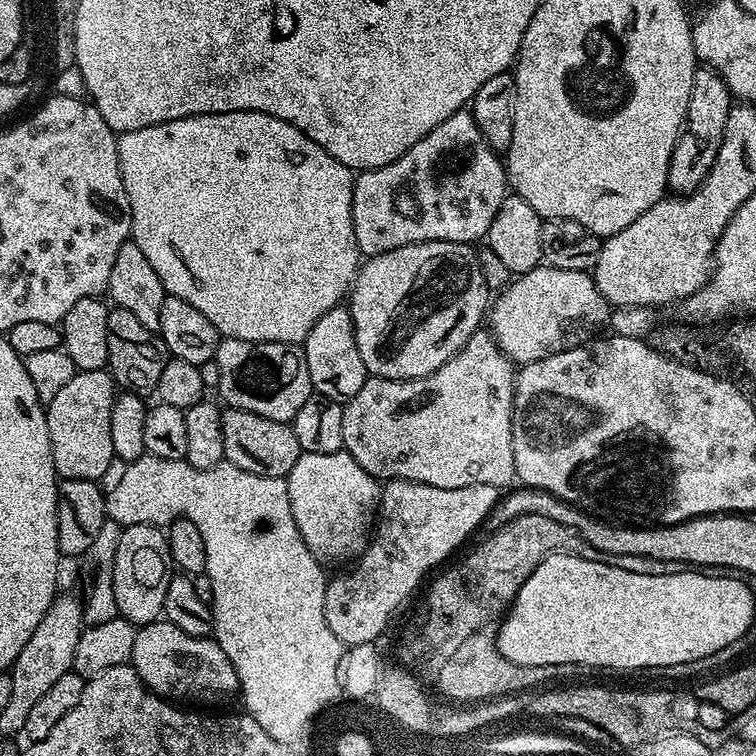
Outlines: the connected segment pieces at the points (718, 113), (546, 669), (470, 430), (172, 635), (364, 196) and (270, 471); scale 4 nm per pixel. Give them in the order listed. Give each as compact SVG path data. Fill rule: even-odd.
M697 67L694 82L690 86L686 127L681 131L680 141L674 146L674 154L670 158L668 186L673 193L693 192L706 178L706 174L710 174L722 146L728 112L733 107L732 91L726 86L726 82L722 82L720 75L710 67Z
M490 626L490 636L474 636L470 640L470 645L458 646L450 654L452 660L442 672L442 686L446 690L445 699L460 704L474 704L482 701L482 694L492 694L492 692L502 692L508 688L518 688L530 682L541 682L548 684L560 672L558 666L541 666L541 668L518 668L512 666L512 662L497 650L496 636L498 631Z
M477 330L466 346L454 354L454 358L422 378L387 380L381 376L369 376L362 390L358 390L358 394L351 396L344 404L343 451L350 453L367 474L375 476L380 482L409 480L426 486L438 486L442 490L458 490L462 486L507 489L517 479L512 441L516 374L517 369L497 346L491 331Z
M163 618L137 627L130 663L144 685L169 702L193 700L196 706L220 704L232 695L235 697L240 690L238 674L234 674L226 650L212 636L186 634Z
M461 110L434 126L426 138L414 142L414 146L393 164L360 172L355 177L352 185L354 238L364 258L422 242L475 245L476 240L483 241L487 237L490 222L494 222L494 214L498 214L498 206L502 206L509 192L505 161L489 146L486 138L482 138L482 130L478 130L471 111Z
M225 407L223 413L222 442L227 463L263 476L287 477L288 472L294 470L294 462L298 462L301 451L291 423L274 422L262 418L262 414L250 414L250 410L241 408Z

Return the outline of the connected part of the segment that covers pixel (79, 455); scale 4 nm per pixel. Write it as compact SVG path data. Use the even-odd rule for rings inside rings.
M104 368L79 370L54 394L46 406L48 433L54 458L54 470L60 480L103 481L108 467L114 464L114 442L110 442L110 410L118 389L112 375Z

